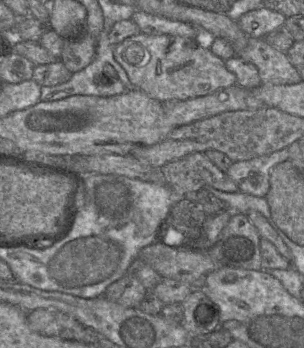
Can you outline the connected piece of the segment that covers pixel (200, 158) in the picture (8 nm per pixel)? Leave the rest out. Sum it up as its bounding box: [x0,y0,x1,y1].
[184,152,239,193]

